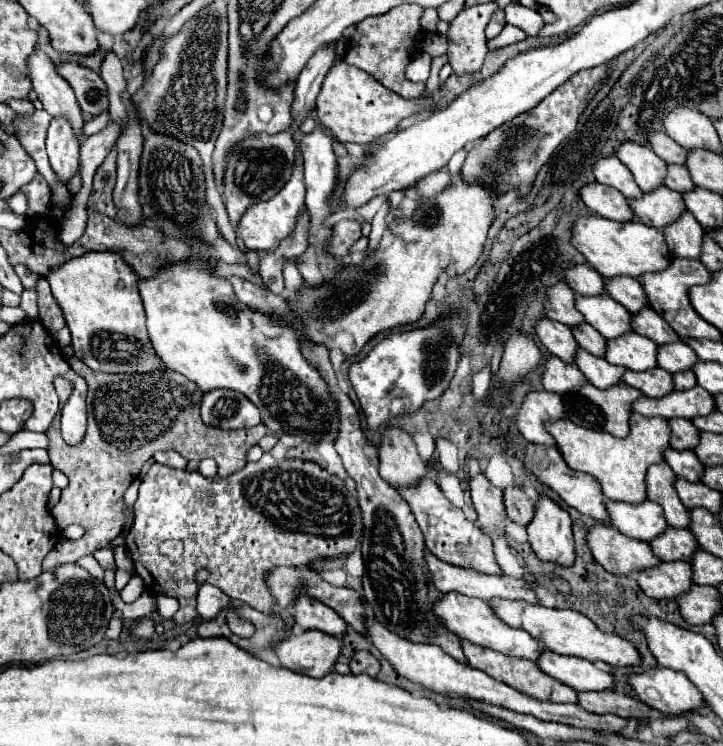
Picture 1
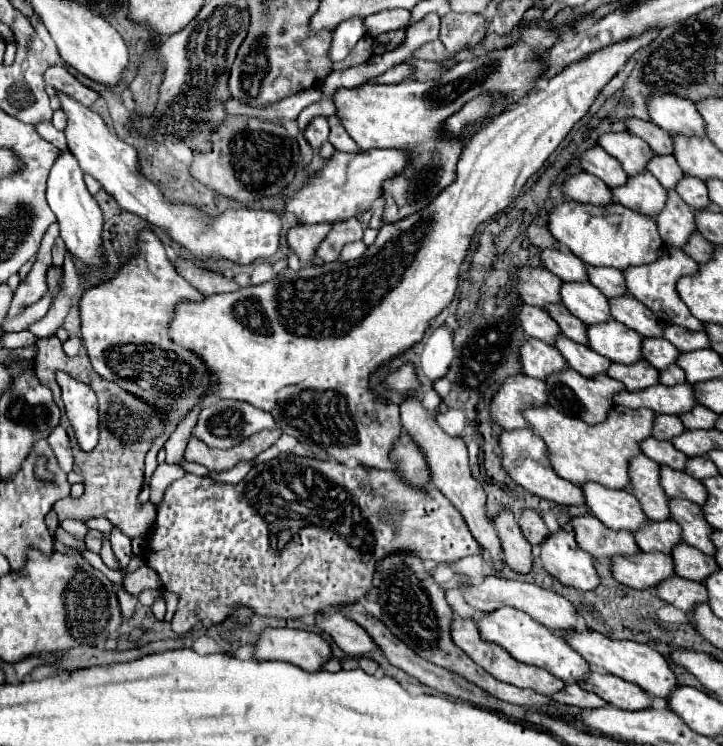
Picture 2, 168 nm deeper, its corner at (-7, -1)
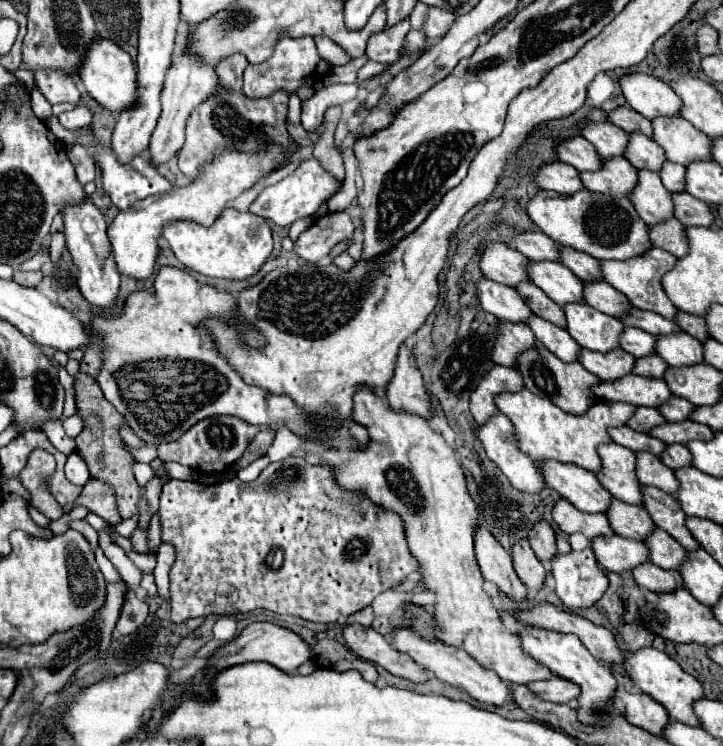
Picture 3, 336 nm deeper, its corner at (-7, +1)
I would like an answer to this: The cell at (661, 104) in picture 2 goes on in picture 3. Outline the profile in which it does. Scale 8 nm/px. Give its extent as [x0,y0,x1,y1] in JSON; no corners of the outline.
[621,73,679,119]

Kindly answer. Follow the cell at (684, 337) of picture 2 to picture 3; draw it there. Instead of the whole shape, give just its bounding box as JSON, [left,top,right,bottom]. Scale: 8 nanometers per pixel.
[623,309,681,335]

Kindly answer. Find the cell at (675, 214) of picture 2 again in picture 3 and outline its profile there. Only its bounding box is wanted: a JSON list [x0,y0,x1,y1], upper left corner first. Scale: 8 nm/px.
[629,171,673,225]

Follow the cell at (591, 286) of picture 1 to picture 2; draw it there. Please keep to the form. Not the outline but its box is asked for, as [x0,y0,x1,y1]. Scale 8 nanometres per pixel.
[541,249,587,281]

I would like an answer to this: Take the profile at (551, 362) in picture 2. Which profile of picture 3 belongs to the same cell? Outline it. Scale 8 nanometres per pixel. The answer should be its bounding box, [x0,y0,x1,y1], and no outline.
[493,321,539,367]

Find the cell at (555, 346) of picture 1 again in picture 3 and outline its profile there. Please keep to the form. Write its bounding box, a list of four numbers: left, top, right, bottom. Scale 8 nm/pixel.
[477,279,531,323]

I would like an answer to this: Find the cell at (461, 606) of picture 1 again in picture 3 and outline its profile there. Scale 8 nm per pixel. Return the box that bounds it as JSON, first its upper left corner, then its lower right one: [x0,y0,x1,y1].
[519,625,617,723]

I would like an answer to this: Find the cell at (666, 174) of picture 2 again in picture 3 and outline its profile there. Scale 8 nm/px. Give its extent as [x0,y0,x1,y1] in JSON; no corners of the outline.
[625,133,665,171]

